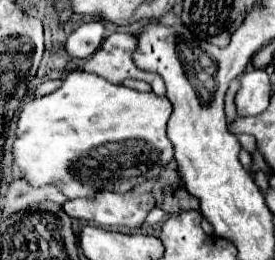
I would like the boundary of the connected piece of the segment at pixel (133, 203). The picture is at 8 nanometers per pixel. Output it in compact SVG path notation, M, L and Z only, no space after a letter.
M130 189L126 193L96 191L94 197L82 197L64 203L64 211L70 217L126 229L138 229L154 207L156 199L152 191L138 189Z

